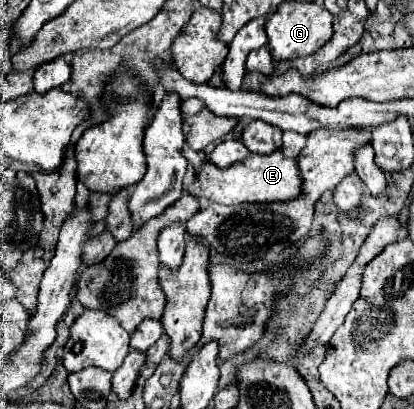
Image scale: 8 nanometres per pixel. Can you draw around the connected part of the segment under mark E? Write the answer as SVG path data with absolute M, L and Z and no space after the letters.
M282 149L270 155L248 155L246 159L230 165L228 169L218 169L212 163L204 163L196 173L196 183L186 191L196 197L206 197L222 205L242 205L242 203L274 203L290 201L302 195L302 175L298 171L296 157L284 157Z

